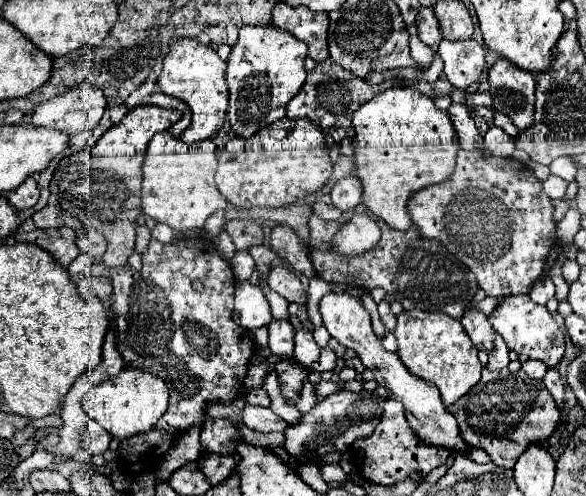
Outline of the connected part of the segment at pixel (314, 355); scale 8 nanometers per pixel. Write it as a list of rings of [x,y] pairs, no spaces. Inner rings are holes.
[[[307,327],[299,329],[295,333],[295,357],[297,357],[297,361],[309,367],[311,363],[315,363],[319,359],[319,353],[321,353],[321,349],[317,347],[313,333]]]

